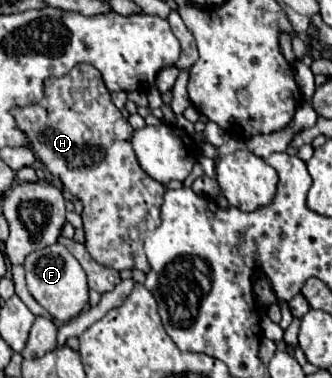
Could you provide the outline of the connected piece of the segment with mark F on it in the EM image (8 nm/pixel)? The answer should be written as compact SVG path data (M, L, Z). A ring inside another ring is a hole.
M60 243L38 249L26 257L26 283L30 295L60 323L68 323L88 307L86 273L74 255Z

